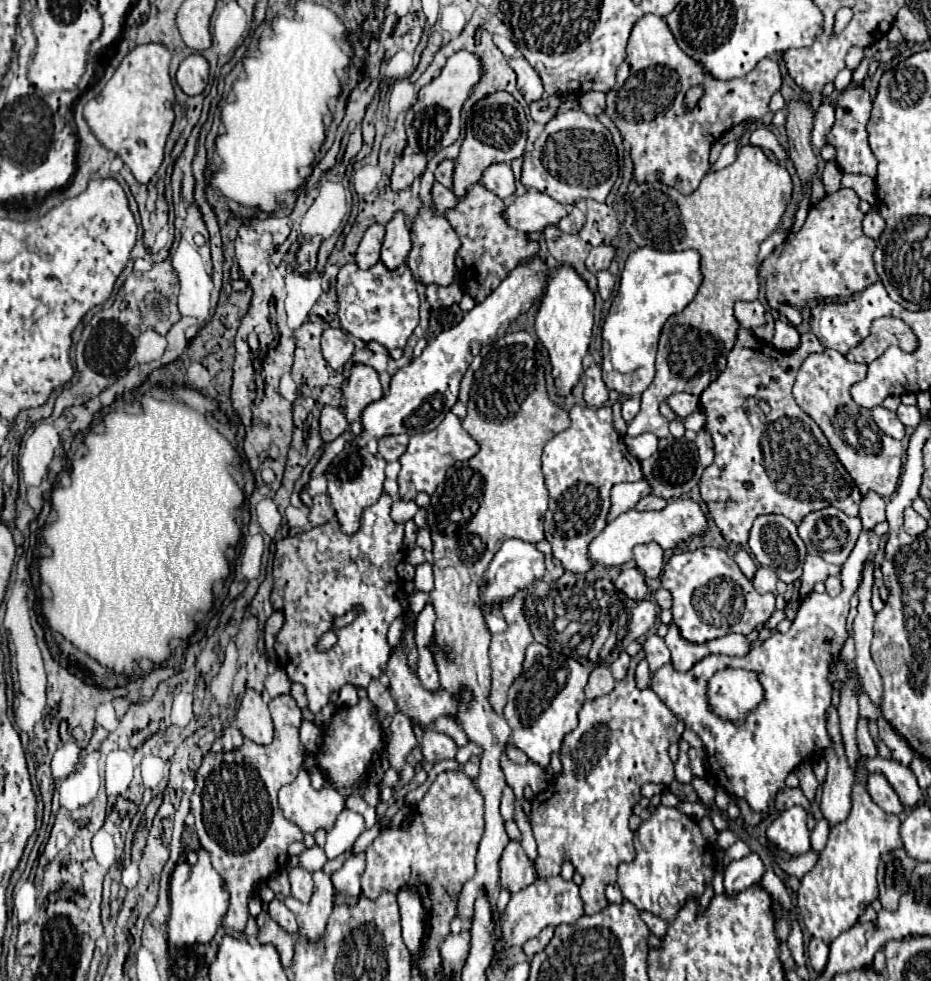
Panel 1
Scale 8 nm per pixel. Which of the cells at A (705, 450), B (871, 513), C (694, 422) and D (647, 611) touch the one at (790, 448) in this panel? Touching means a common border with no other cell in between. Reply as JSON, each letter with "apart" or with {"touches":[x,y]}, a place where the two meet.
{"A":{"touches":[712,447]},"B":{"touches":[859,505]},"C":{"touches":[704,418]},"D":"apart"}

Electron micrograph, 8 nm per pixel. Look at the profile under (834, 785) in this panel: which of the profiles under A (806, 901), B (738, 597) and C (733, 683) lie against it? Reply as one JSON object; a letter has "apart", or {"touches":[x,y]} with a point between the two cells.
{"A":{"touches":[850,809]},"B":"apart","C":"apart"}

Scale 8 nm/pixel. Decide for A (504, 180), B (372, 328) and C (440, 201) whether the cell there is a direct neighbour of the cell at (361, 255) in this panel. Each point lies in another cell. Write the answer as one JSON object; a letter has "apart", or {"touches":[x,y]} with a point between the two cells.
{"A":"apart","B":{"touches":[363,268]},"C":"apart"}

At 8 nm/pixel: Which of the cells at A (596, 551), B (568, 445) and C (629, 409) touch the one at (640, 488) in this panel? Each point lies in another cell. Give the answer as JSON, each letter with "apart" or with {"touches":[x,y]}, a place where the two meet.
{"A":{"touches":[620,514]},"B":{"touches":[609,493]},"C":"apart"}

